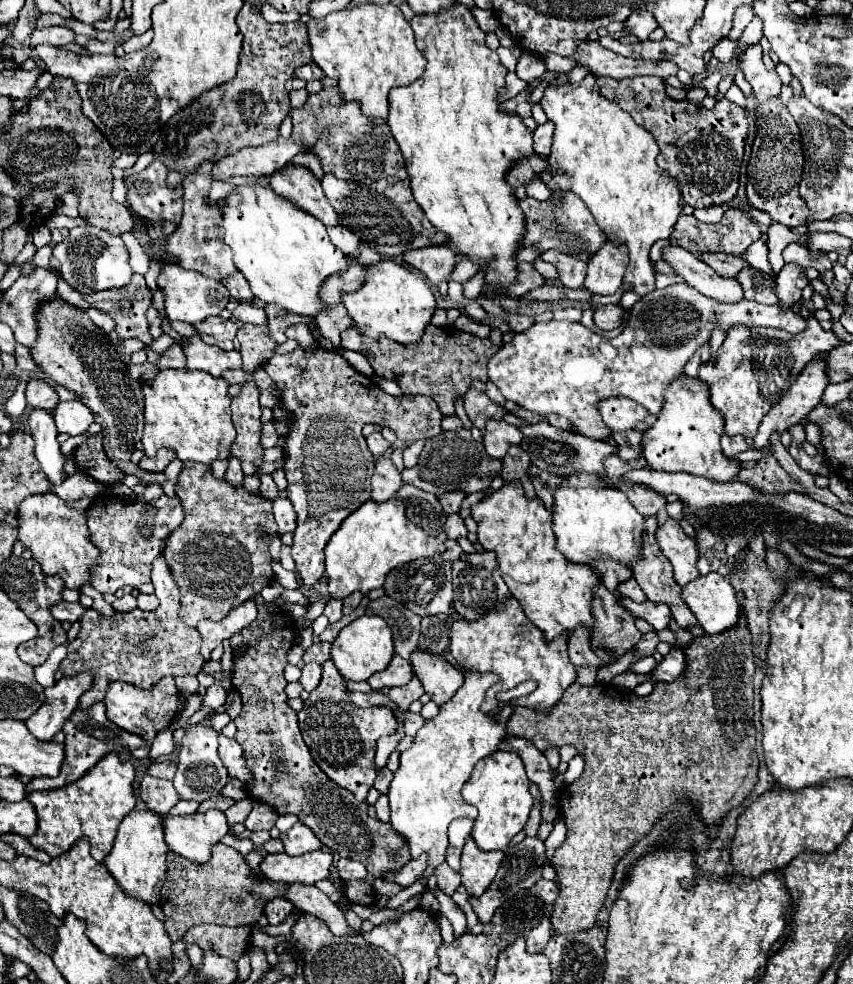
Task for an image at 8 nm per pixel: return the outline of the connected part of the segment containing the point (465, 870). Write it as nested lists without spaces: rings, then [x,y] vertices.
[[[469,837],[461,855],[461,883],[469,895],[481,895],[489,883],[493,881],[499,863],[503,859],[503,851],[485,853],[481,851],[475,841]]]

